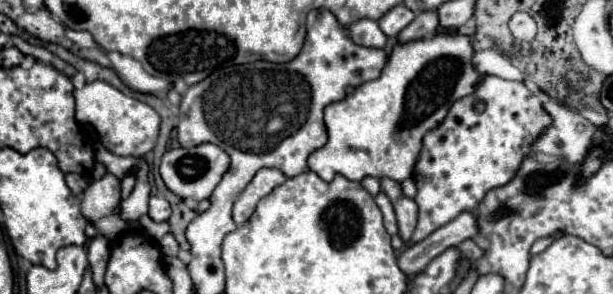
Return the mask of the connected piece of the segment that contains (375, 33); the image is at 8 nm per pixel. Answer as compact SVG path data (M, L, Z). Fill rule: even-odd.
M369 18L351 24L347 30L349 30L349 38L355 44L365 46L365 48L383 48L387 42L387 36L381 32L379 24Z

